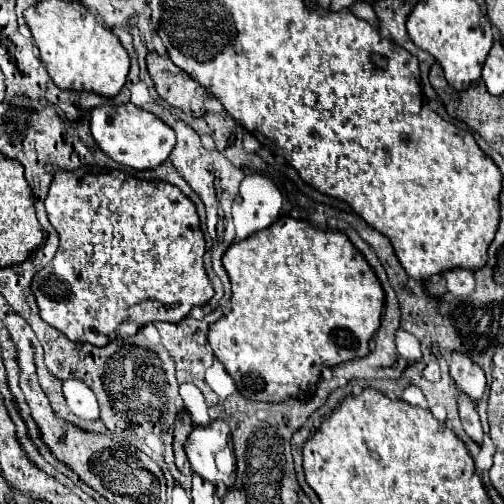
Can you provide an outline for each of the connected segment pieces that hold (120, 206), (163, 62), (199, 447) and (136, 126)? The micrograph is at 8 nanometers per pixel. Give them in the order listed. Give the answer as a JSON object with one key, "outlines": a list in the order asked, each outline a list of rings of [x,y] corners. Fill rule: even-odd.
{"outlines":[[[[79,168],[75,172],[59,170],[59,172],[55,172],[53,182],[49,186],[49,194],[45,198],[45,208],[47,208],[49,222],[57,228],[61,242],[59,242],[59,250],[57,250],[55,258],[51,260],[51,264],[45,266],[43,270],[39,270],[37,276],[31,280],[31,292],[37,300],[41,318],[49,326],[63,332],[69,340],[89,342],[93,346],[107,346],[115,338],[129,338],[129,336],[137,334],[137,330],[141,330],[149,322],[179,322],[189,314],[191,308],[203,306],[211,300],[213,286],[203,268],[205,240],[203,240],[203,234],[199,228],[199,216],[197,216],[195,204],[187,196],[183,196],[183,192],[177,186],[171,186],[171,184],[159,182],[159,180],[139,180],[139,178],[123,174],[123,172],[113,174],[113,172],[105,172],[101,168]]],[[[149,52],[147,68],[155,82],[157,94],[169,106],[195,118],[205,114],[203,100],[207,98],[207,92],[195,80],[191,80],[189,74],[177,68],[169,56],[159,56],[157,52]]],[[[221,420],[201,428],[195,426],[185,442],[185,452],[191,464],[191,470],[213,486],[225,484],[229,478],[221,474],[215,466],[215,454],[229,446],[229,426]]],[[[133,104],[123,106],[97,106],[91,110],[91,134],[101,152],[105,152],[111,160],[131,166],[135,170],[151,170],[163,164],[173,146],[175,146],[175,134],[173,130],[161,122],[151,112],[145,112],[141,108],[135,108]]]]}

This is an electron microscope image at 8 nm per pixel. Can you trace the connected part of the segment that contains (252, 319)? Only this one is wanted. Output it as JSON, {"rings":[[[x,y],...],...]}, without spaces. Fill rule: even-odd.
{"rings":[[[281,216],[271,228],[233,242],[223,254],[223,266],[231,280],[231,314],[211,324],[209,344],[235,380],[237,392],[245,398],[283,402],[289,396],[297,396],[305,400],[313,394],[325,366],[369,352],[369,340],[379,328],[385,296],[375,272],[343,232],[319,230],[303,220]]]}

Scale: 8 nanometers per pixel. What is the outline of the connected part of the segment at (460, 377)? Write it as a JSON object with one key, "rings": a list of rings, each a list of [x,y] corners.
{"rings":[[[453,352],[451,362],[449,362],[449,374],[453,378],[457,392],[467,394],[471,402],[477,404],[483,398],[483,394],[485,394],[485,372],[469,356],[465,356],[461,352]]]}

